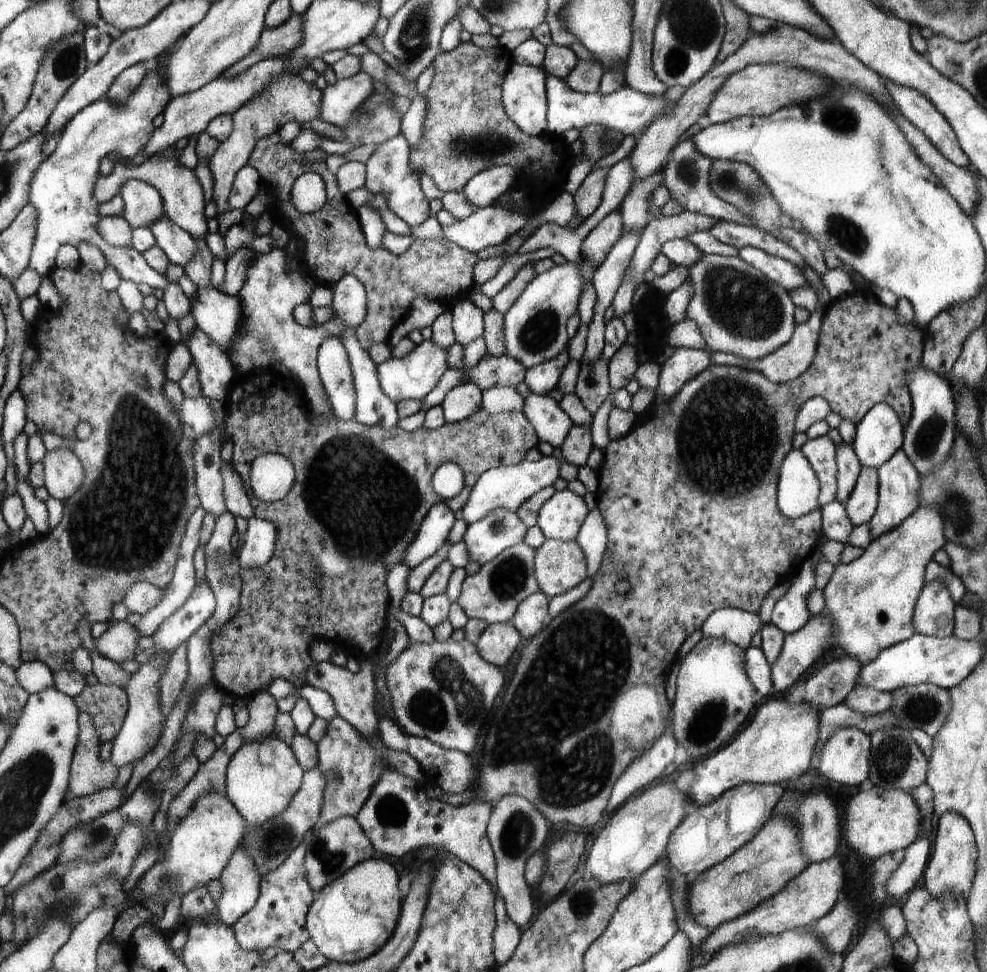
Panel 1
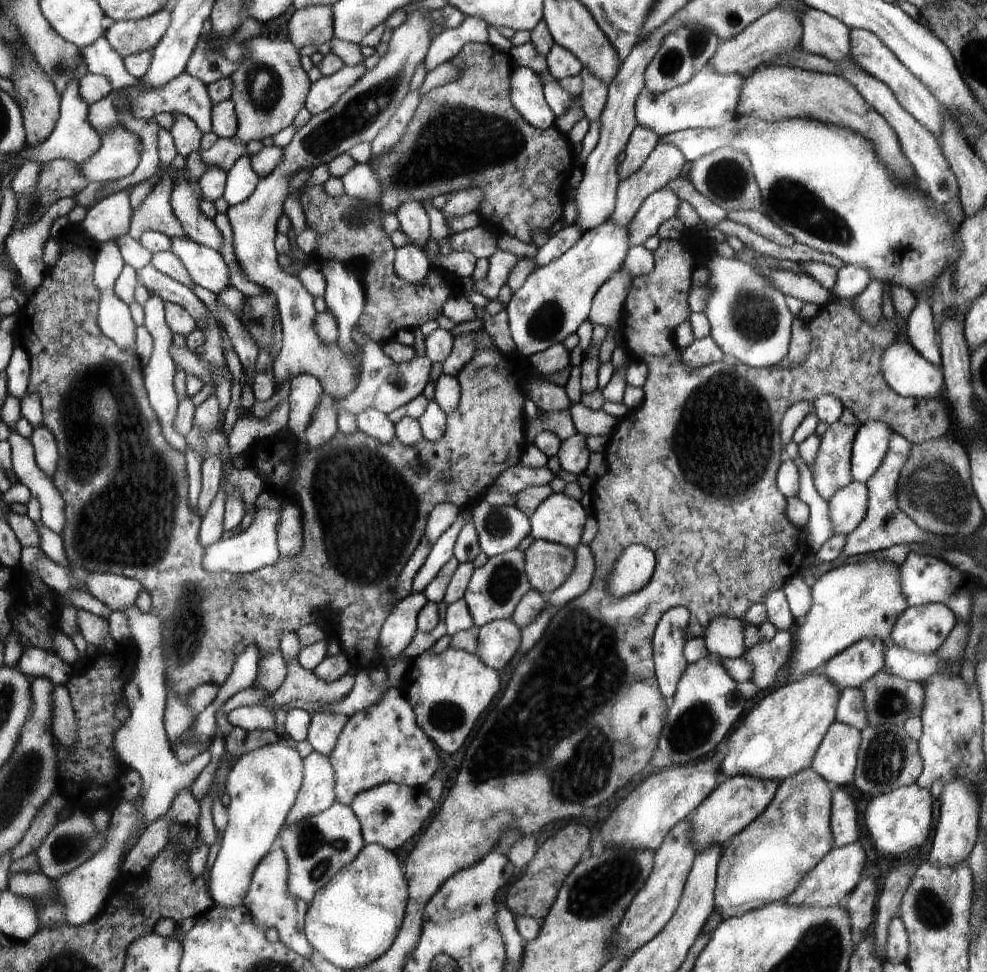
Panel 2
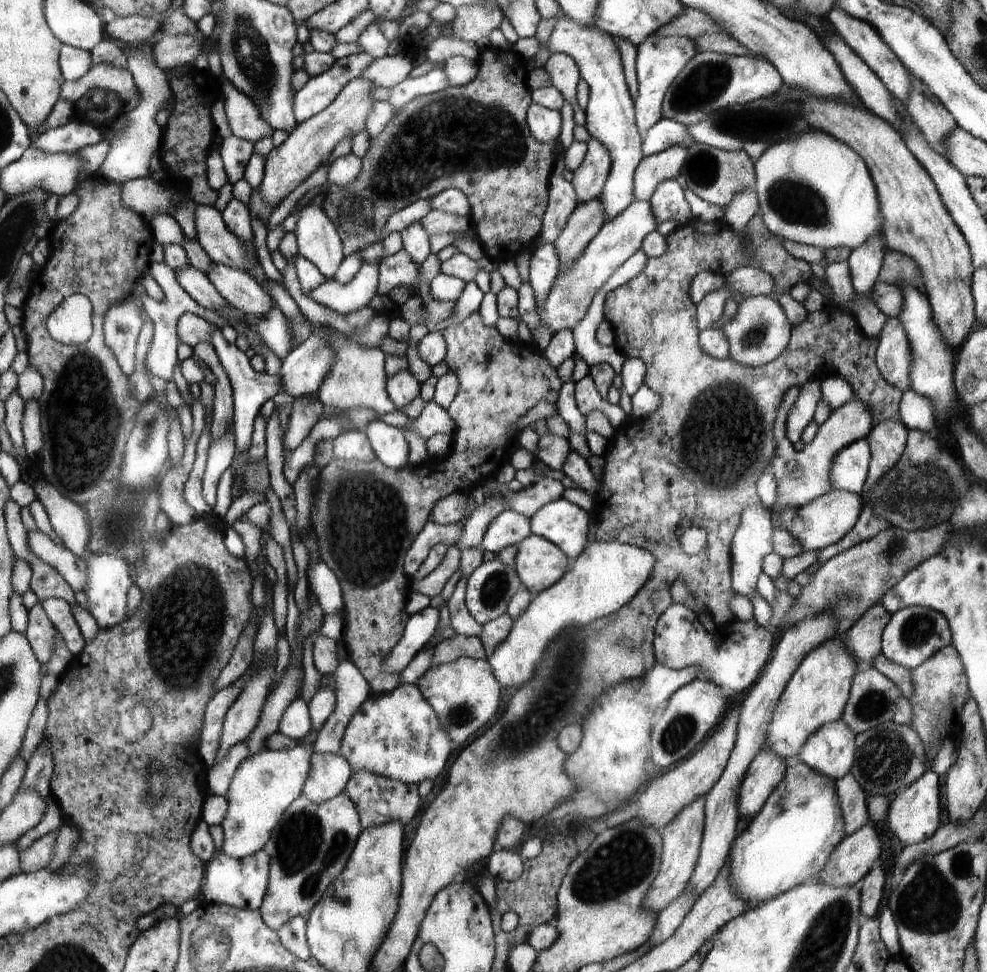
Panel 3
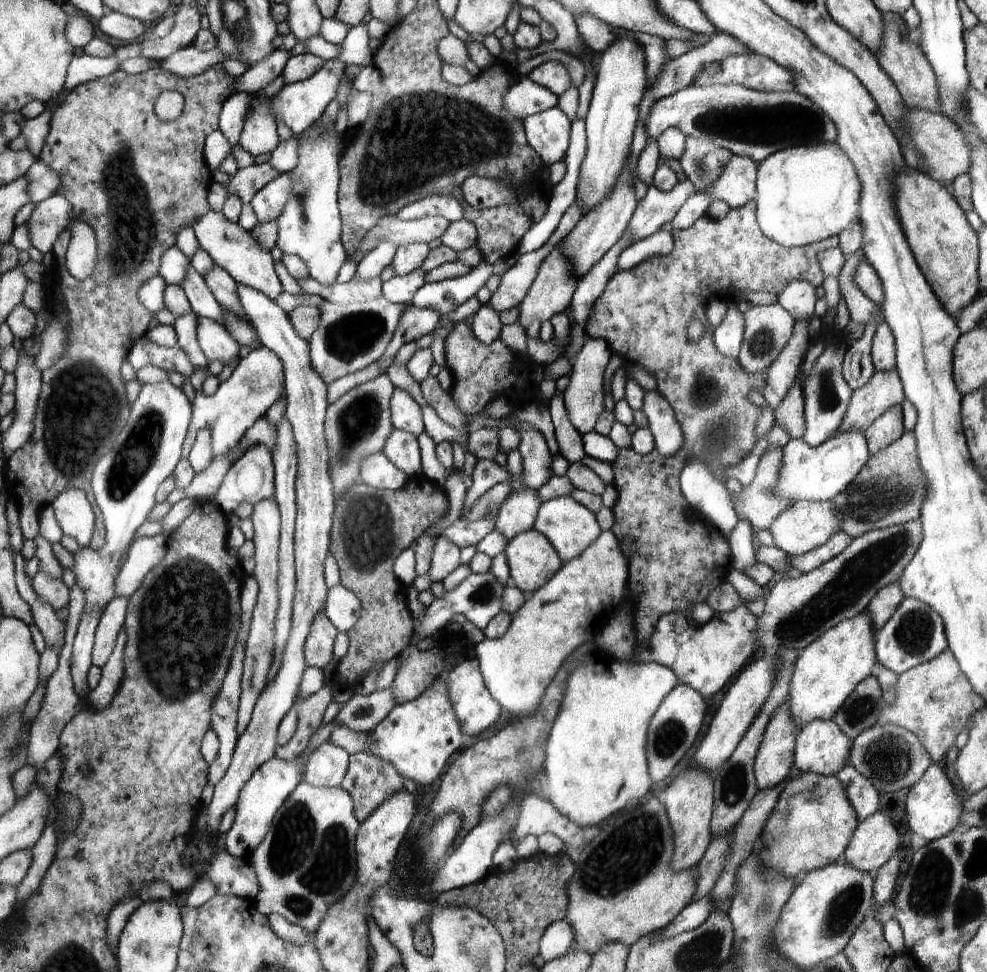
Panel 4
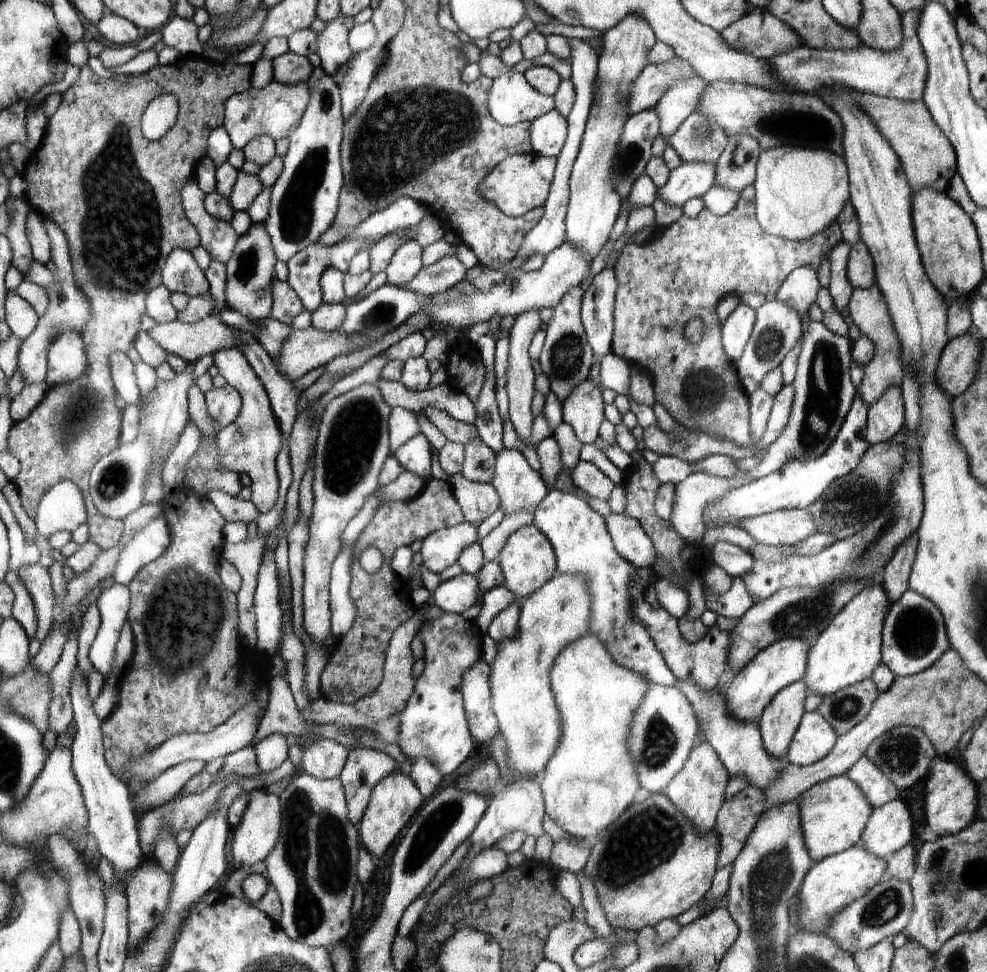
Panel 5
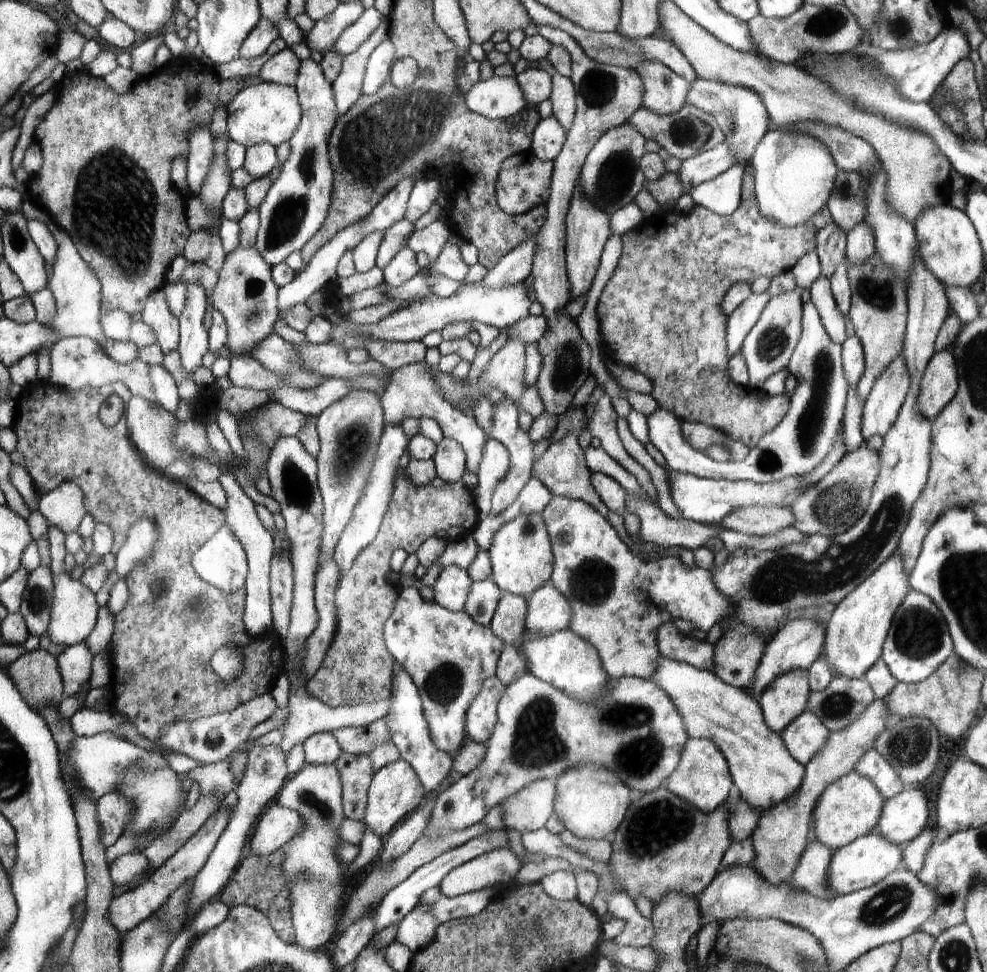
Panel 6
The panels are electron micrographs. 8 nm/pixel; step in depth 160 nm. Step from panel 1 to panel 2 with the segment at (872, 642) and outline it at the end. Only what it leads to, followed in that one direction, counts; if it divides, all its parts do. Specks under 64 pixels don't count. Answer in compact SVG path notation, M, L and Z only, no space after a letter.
M869 557L822 574L810 587L810 611L798 620L798 631L794 634L797 645L794 645L785 681L799 680L806 674L819 671L831 658L860 639L876 637L888 644L896 620L908 608L900 566L889 559Z

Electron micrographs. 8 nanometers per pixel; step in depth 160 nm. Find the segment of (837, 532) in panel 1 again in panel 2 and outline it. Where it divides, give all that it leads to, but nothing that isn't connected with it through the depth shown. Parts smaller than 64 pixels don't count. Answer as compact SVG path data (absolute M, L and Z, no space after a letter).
M793 440L785 444L785 452L781 457L782 460L793 460L798 465L800 473L798 498L809 508L809 519L805 527L809 534L808 541L812 553L816 554L824 542L835 534L829 502L824 500L815 489L813 474L800 458L798 445Z

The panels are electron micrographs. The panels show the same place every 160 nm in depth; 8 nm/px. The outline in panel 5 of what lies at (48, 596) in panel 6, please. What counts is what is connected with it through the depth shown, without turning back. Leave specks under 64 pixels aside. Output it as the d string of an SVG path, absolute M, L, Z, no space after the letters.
M10 571L4 581L13 586L16 592L15 613L16 617L28 631L31 638L36 636L39 629L39 618L36 618L36 605L27 584L20 578L19 572Z

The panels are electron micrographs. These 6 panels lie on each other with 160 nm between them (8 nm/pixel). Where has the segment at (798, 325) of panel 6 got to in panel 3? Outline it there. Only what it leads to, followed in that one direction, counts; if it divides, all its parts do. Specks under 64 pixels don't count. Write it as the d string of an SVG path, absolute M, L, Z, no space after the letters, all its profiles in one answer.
M752 295L738 303L736 314L724 322L721 331L727 338L729 358L747 367L761 367L776 360L788 348L794 326L777 300Z

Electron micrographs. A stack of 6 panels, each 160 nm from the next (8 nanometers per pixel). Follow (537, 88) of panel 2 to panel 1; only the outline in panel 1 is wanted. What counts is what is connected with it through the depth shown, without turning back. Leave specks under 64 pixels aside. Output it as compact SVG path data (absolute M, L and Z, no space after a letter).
M514 63L504 80L504 91L501 94L509 117L526 134L536 137L547 133L547 74L545 72L542 67Z

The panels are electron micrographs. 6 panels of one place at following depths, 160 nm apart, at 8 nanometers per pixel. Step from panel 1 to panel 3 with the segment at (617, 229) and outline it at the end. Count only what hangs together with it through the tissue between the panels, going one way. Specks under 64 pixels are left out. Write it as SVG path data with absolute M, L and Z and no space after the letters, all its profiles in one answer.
M674 145L644 157L633 178L634 201L649 201L662 181L675 180L681 174L686 155L686 147Z

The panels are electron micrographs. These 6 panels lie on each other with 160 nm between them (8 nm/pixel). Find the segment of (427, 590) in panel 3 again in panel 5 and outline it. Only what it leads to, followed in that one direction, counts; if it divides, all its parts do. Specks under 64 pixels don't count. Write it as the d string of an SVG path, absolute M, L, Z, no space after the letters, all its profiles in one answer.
M465 520L460 525L444 527L422 538L424 566L440 574L445 568L457 563L462 551L477 542L477 526Z

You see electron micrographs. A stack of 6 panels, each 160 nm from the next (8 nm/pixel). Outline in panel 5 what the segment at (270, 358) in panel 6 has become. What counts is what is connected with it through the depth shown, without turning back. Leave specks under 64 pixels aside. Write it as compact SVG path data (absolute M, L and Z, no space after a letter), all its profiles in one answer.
M210 314L192 325L179 320L158 323L151 333L169 353L181 357L186 364L194 364L199 358L214 354L221 348L240 348L231 327L225 325L215 314Z

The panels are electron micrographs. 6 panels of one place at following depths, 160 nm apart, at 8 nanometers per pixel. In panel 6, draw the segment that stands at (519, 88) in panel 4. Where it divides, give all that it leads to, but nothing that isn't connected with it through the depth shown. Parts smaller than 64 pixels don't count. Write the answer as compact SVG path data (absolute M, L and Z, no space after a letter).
M493 75L486 81L466 86L465 101L471 111L485 115L489 119L514 117L526 108L536 108L541 120L553 115L553 103L549 98L536 107L530 106L515 76Z

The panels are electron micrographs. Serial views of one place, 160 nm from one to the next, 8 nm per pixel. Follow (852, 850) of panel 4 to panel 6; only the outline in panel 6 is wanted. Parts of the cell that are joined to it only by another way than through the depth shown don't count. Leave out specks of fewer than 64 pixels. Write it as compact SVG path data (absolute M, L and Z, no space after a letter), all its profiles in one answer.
M905 786L896 797L885 800L880 822L875 830L904 848L926 831L929 817L926 802L923 792L916 788L910 790Z

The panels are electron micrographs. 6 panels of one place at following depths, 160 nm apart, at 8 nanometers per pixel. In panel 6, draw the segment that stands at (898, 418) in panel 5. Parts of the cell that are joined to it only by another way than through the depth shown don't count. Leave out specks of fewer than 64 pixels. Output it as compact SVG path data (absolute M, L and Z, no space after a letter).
M900 354L877 378L876 384L864 399L861 428L864 440L870 440L872 436L884 438L893 428L910 386L910 374L905 358Z

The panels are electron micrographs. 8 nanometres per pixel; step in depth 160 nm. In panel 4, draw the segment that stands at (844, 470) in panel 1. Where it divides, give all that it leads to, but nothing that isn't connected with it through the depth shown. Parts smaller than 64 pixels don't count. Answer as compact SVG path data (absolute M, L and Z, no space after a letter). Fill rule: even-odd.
M810 315L803 319L795 319L796 324L790 340L776 357L776 360L767 368L765 387L761 390L764 400L770 402L772 408L779 406L781 401L793 387L801 372L800 366L805 357L805 345L810 342L808 324L814 318ZM876 371L862 388L852 393L842 424L834 436L847 431L864 432L886 410L905 401L901 377L894 371ZM770 445L769 449L761 456L760 462L756 467L756 472L750 486L742 488L742 492L738 498L734 498L729 494L731 503L734 505L736 514L751 522L752 530L755 533L768 530L773 522L777 520L780 514L794 502L789 502L784 497L779 497L775 491L781 474L783 465L783 447L780 445Z

